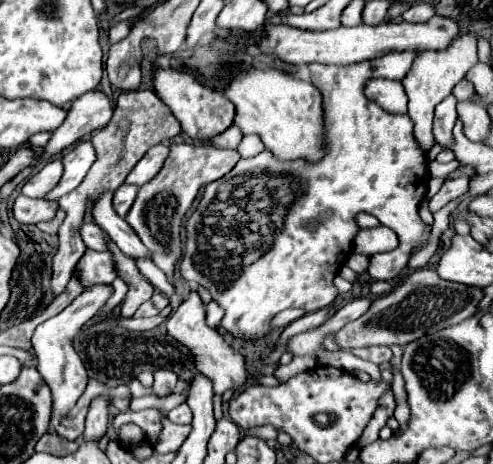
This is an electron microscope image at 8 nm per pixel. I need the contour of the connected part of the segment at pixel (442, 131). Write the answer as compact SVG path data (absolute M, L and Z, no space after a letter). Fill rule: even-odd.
M452 95L436 105L436 115L434 115L436 143L440 143L440 145L450 145L452 143L452 127L456 123L456 117L458 117L456 99Z

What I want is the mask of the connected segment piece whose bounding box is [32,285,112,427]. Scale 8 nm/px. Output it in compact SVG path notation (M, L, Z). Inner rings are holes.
M96 285L96 289L84 291L62 313L58 313L56 317L38 325L34 335L32 335L32 347L34 347L34 353L36 353L36 361L38 361L38 371L44 377L44 381L48 383L48 387L52 391L52 399L54 399L52 427L64 413L68 413L68 409L72 409L72 405L78 401L80 393L84 393L84 385L86 385L86 379L88 379L86 369L84 369L78 353L72 347L72 339L82 329L82 325L88 319L92 319L104 307L104 303L108 301L110 295L112 295L110 285Z

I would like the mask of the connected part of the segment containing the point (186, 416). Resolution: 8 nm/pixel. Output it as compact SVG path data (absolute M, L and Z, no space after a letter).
M182 403L182 405L174 407L172 411L168 411L168 419L172 423L190 423L192 421L192 411L186 403Z

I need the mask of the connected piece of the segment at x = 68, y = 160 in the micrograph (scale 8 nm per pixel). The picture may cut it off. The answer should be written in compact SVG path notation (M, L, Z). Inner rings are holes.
M80 141L72 151L68 151L62 157L62 165L64 165L64 175L58 181L58 185L46 195L48 201L58 201L60 197L68 195L70 191L74 191L86 177L88 169L92 167L92 163L96 161L96 151L92 149L90 141Z

